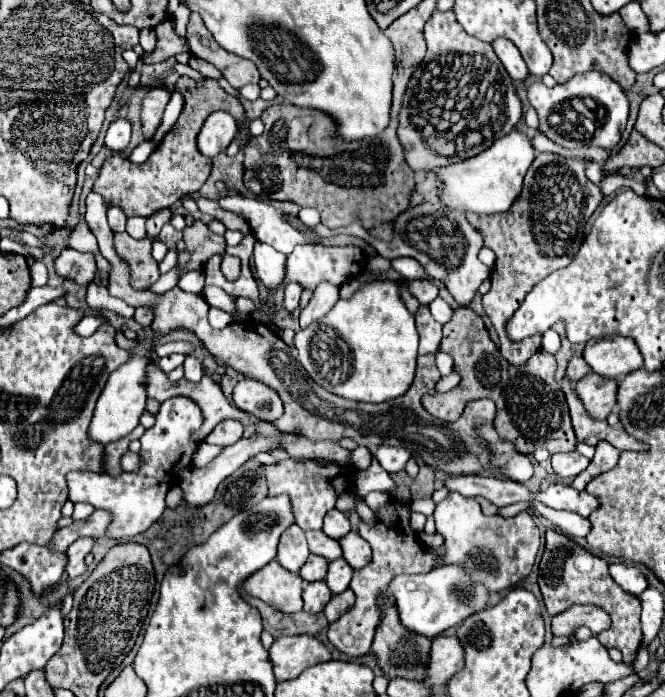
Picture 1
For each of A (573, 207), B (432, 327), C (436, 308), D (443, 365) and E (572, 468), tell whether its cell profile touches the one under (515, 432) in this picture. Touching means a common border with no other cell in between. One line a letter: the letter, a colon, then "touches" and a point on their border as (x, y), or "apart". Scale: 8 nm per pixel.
A: touches (511, 364)
B: touches (441, 336)
C: touches (450, 317)
D: touches (450, 356)
E: touches (562, 451)

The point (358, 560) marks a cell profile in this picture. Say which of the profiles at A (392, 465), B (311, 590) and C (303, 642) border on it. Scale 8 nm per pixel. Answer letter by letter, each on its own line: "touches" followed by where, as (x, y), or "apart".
A: apart
B: apart
C: apart

